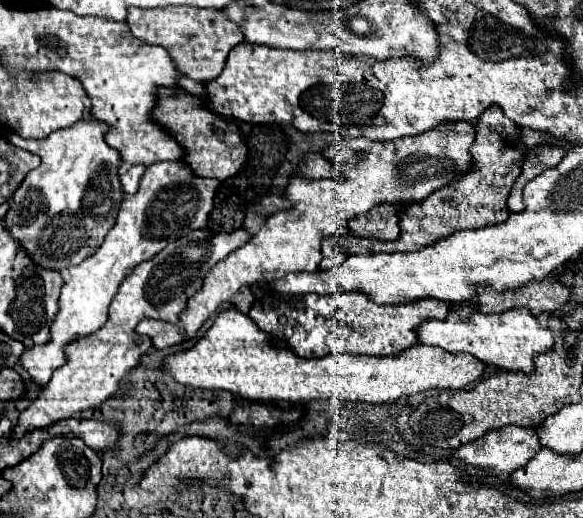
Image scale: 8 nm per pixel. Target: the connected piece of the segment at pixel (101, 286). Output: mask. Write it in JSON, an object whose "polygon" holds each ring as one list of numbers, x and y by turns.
{"polygon":[[158,162,146,168,138,192,134,196,124,196,116,226,108,230,100,250,78,266,68,268,60,294,60,310,50,326,50,342,46,346,26,348,20,356,20,366,30,374,30,380,38,388,46,386,52,372,66,362,66,344,74,342,80,336,88,336,106,324,108,306,120,282,140,262,146,262,160,254,160,250,166,246,164,242,186,236,182,232,206,226,218,186,218,180,192,176,192,170,182,162]]}

